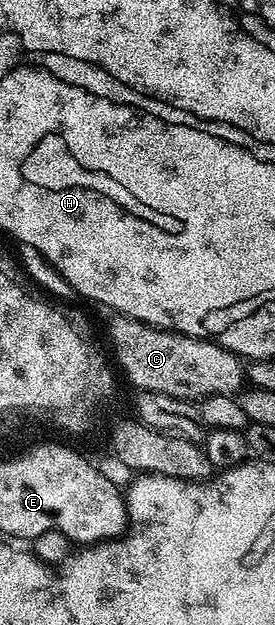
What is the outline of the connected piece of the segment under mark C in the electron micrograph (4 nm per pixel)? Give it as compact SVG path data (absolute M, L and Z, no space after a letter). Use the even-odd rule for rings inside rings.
M112 315L111 344L115 347L115 356L123 367L129 383L135 390L169 394L173 398L181 398L198 402L209 396L235 396L245 388L245 364L235 353L225 350L212 340L199 340L196 336L186 336L180 332L167 332L164 328L154 328L134 320L128 316Z

